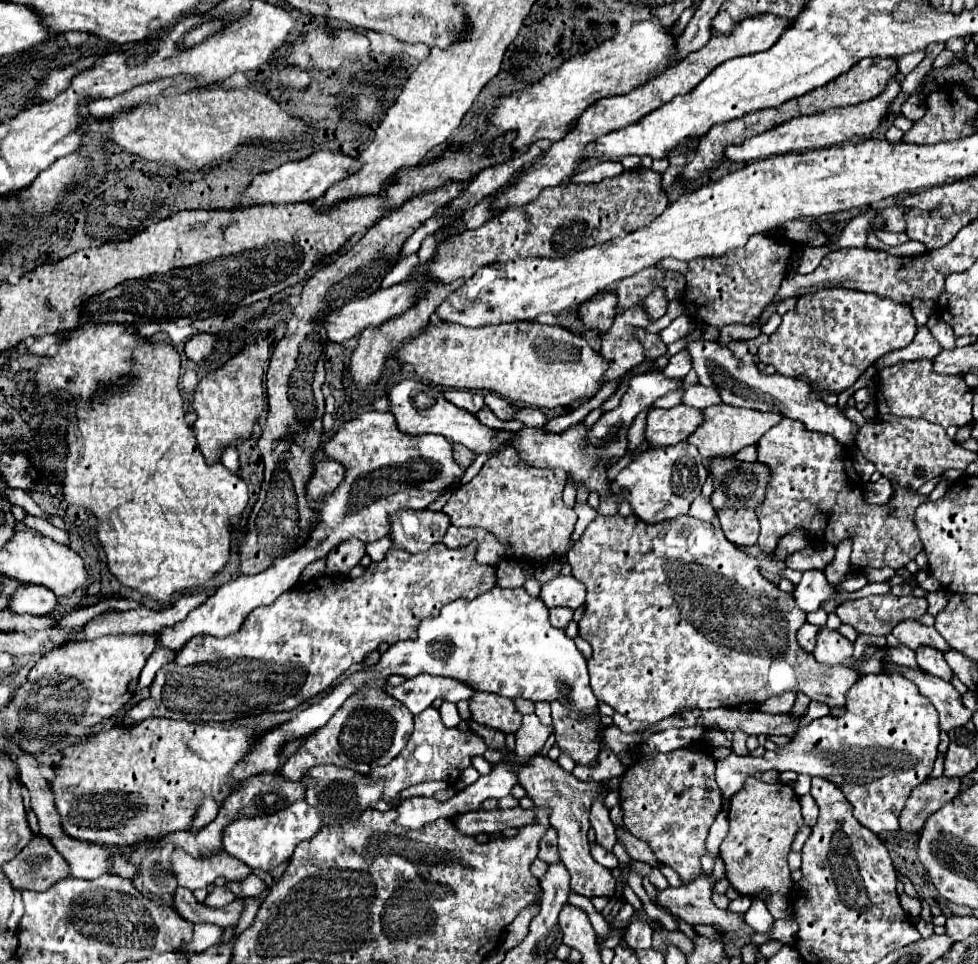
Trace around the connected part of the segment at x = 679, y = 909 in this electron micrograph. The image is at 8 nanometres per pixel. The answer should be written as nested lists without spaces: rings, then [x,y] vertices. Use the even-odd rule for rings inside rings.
[[[716,858],[712,878],[699,877],[682,888],[658,890],[656,904],[688,924],[710,924],[720,926],[722,930],[738,930],[744,926],[742,918],[734,918],[734,914],[726,914],[710,902],[714,884],[724,877],[724,862]]]

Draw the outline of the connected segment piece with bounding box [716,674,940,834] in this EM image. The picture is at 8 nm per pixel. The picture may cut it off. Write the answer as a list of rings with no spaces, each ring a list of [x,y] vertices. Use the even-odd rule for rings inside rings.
[[[868,674],[862,676],[848,692],[846,698],[846,712],[842,716],[824,716],[818,720],[812,720],[808,726],[800,728],[796,736],[784,746],[774,752],[764,752],[760,758],[754,756],[736,756],[734,752],[716,762],[716,782],[722,792],[722,810],[726,812],[728,800],[744,786],[748,776],[754,776],[756,772],[776,770],[776,772],[796,772],[806,776],[818,776],[828,778],[832,784],[836,784],[846,800],[854,808],[854,818],[872,830],[874,834],[886,832],[886,830],[898,830],[898,814],[902,812],[910,792],[924,782],[934,766],[936,750],[940,744],[940,726],[938,726],[938,712],[930,704],[926,696],[920,694],[918,686],[910,682],[908,678],[902,678],[900,674]]]

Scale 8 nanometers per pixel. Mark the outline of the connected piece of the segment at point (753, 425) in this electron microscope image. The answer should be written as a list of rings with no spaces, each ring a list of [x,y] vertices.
[[[726,404],[710,406],[702,410],[702,414],[704,414],[702,424],[688,436],[686,442],[694,444],[698,452],[702,454],[702,458],[706,460],[716,458],[716,456],[734,456],[738,450],[750,444],[756,444],[762,434],[766,434],[778,420],[782,420],[780,414],[764,414],[764,412],[756,412],[748,408],[734,408]]]

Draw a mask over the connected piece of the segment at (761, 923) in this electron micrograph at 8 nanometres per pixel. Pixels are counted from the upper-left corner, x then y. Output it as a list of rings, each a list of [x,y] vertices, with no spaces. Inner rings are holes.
[[[754,898],[750,910],[744,914],[744,922],[746,922],[746,926],[754,928],[756,932],[768,932],[768,928],[770,928],[772,922],[774,922],[774,918],[772,918],[772,914],[768,912],[764,900]]]

